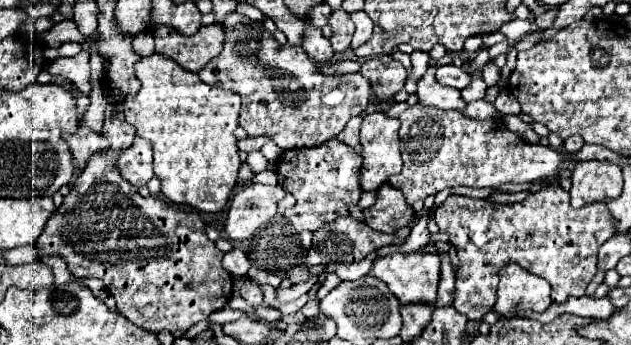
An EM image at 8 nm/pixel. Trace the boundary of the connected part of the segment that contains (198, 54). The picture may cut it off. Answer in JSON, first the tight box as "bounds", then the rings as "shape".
{"bounds":[155,25,225,73],"shape":[[[221,25],[201,27],[193,37],[185,37],[171,27],[155,27],[155,53],[167,55],[185,71],[199,73],[205,63],[221,53],[225,33]]]}

